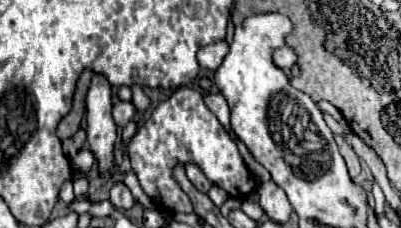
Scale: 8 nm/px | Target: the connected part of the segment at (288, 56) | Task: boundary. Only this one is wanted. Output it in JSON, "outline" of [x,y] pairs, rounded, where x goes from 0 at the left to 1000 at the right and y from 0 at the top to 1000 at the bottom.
{"outline":[[[706,197],[701,215],[691,215],[686,232],[681,232],[681,259],[686,259],[686,285],[696,285],[701,303],[711,303],[711,311],[721,311],[736,276],[741,276],[741,232],[726,215],[726,206],[716,206],[716,197]]]}

